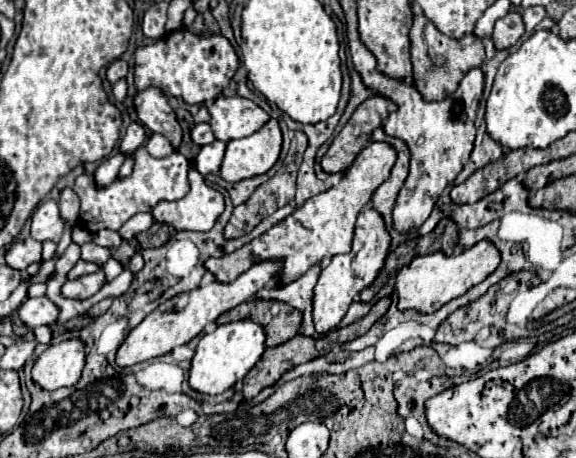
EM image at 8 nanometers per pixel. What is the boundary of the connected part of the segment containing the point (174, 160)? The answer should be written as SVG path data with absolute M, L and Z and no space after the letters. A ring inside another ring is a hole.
M139 146L135 150L135 166L133 166L133 174L129 178L115 180L111 186L107 186L103 190L97 190L93 186L93 178L89 174L81 174L75 180L73 190L81 198L79 216L83 216L83 220L87 220L87 230L93 234L103 228L119 230L131 216L135 216L139 212L151 212L151 208L159 200L183 198L189 192L187 172L189 172L189 160L183 154L173 152L169 158L157 160L145 150L145 146Z

